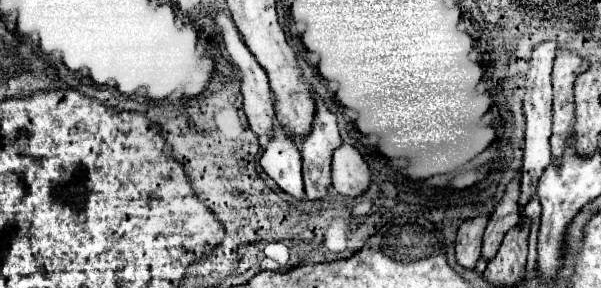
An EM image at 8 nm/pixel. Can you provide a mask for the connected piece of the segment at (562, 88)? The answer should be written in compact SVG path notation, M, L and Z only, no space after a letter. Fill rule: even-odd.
M558 48L552 70L554 84L554 124L552 124L552 156L558 158L564 148L564 140L572 130L574 122L574 80L584 72L582 58L572 50Z

